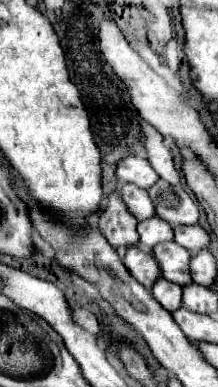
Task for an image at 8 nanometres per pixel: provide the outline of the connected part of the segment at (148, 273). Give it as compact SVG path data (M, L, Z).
M130 247L122 261L124 261L124 267L132 273L132 277L148 289L160 275L160 267L154 261L154 257L148 251L140 251L138 247Z

